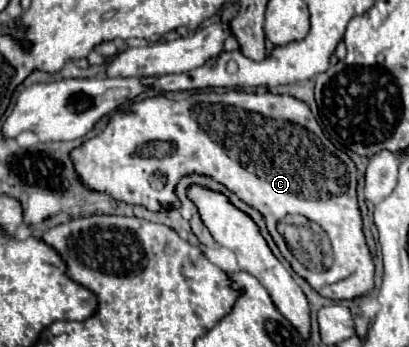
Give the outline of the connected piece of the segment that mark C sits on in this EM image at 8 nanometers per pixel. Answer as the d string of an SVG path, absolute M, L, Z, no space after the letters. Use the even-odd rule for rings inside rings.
M228 90L224 94L198 92L184 100L152 96L134 101L128 112L114 112L110 116L108 126L102 134L86 140L82 148L74 150L74 164L78 164L82 180L86 180L86 184L90 184L90 188L94 188L96 192L110 192L110 196L114 196L116 200L122 200L126 204L140 204L152 212L158 212L162 208L174 208L180 204L174 194L174 186L184 174L196 172L212 176L266 218L268 232L272 234L274 242L278 244L284 258L292 264L292 268L294 256L286 248L284 238L278 234L276 224L286 214L297 214L287 216L306 216L322 226L322 230L330 236L332 242L334 264L324 274L300 274L320 296L326 296L330 300L354 300L374 288L374 262L362 232L362 218L356 198L356 166L344 150L338 150L324 136L310 108L294 96ZM154 140L172 142L174 152L166 158L142 158L138 154L140 148L146 142Z

